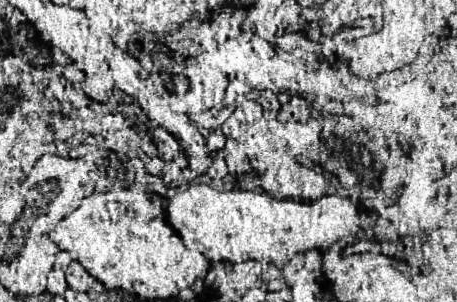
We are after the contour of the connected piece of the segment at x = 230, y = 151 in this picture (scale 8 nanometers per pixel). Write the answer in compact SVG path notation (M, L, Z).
M227 139L225 147L223 147L223 155L225 155L225 163L229 167L229 173L245 173L249 169L249 159L239 151L237 143L233 139Z

